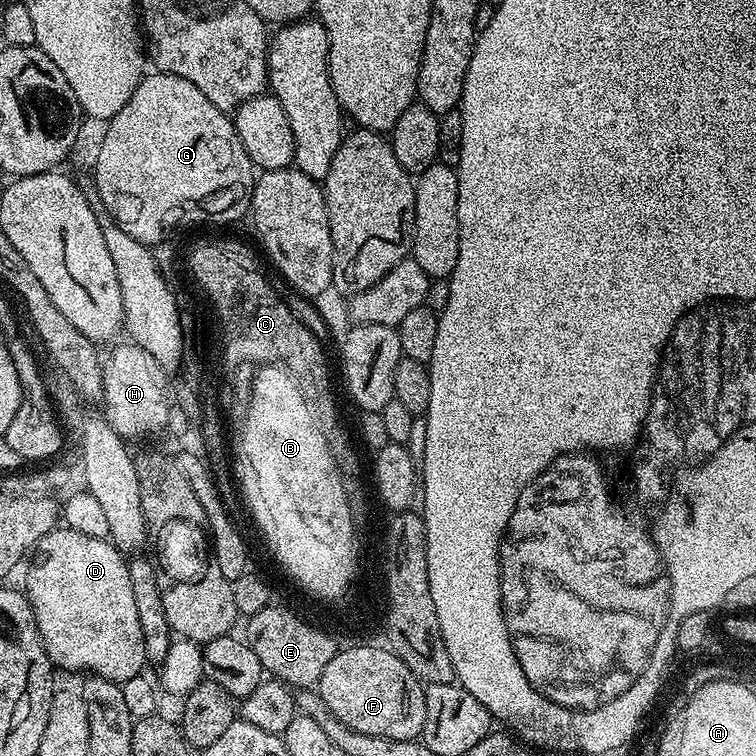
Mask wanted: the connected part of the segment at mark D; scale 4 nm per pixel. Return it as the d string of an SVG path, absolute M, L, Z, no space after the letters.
M57 526L38 543L40 561L28 572L26 595L46 654L57 669L69 668L79 674L95 674L121 685L126 678L145 671L148 655L142 636L138 606L134 606L134 586L130 586L128 560L119 548L108 540L86 538L73 528Z

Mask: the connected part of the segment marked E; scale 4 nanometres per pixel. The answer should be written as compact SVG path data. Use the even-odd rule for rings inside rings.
M275 606L258 610L258 614L247 617L246 624L246 643L250 650L254 650L254 654L258 654L258 662L262 662L269 677L282 680L296 690L308 690L319 685L326 662L334 658L332 644L324 628L315 628L302 617L295 616L290 609Z

